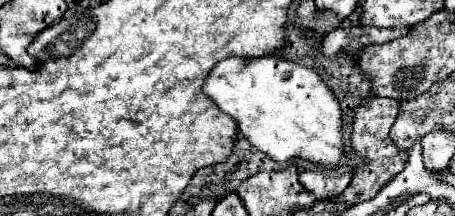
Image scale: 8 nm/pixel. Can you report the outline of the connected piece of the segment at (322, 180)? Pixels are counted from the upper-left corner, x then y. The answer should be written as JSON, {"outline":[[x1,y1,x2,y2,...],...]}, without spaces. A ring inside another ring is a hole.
{"outline":[[301,172,299,182,305,190,309,190,315,200,329,200,333,196,339,196,351,182,351,174,343,174,339,178,333,178,329,172]]}

